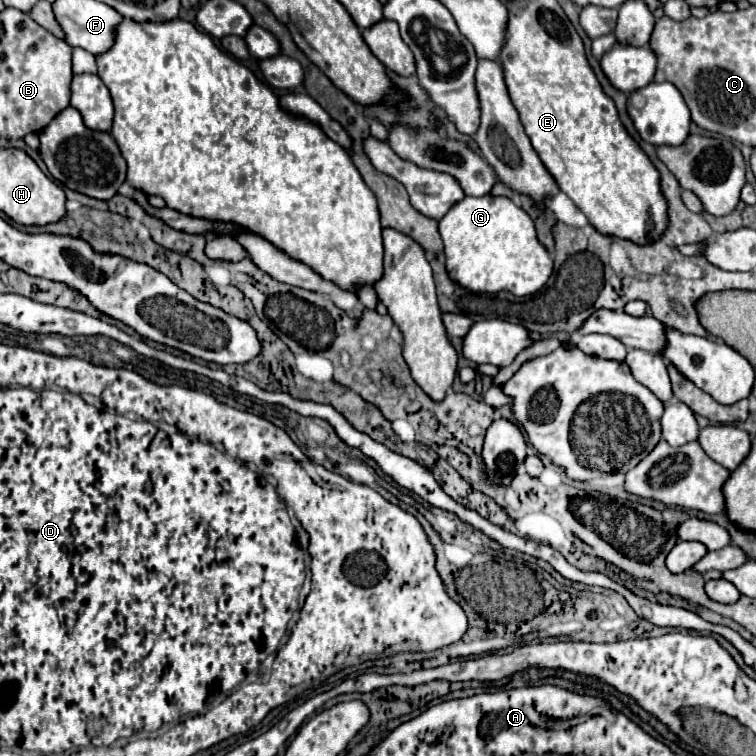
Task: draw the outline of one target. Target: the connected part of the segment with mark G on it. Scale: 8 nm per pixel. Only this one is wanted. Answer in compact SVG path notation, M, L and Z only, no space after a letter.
M464 197L438 221L438 231L444 241L448 275L470 291L534 295L552 275L552 259L536 239L534 221L508 197Z

